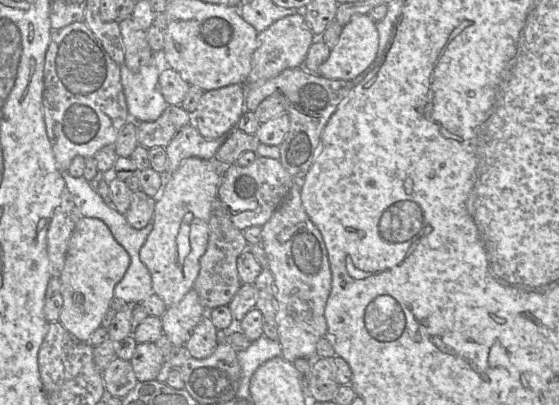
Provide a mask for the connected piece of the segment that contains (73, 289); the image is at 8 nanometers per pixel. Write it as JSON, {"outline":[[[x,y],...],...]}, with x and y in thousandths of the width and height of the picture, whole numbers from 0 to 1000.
{"outline":[[[165,536],[140,541],[106,679],[113,751],[104,793],[129,830],[157,844],[163,825],[179,807],[204,733],[204,709],[220,686],[231,649],[229,625],[184,546]]]}

